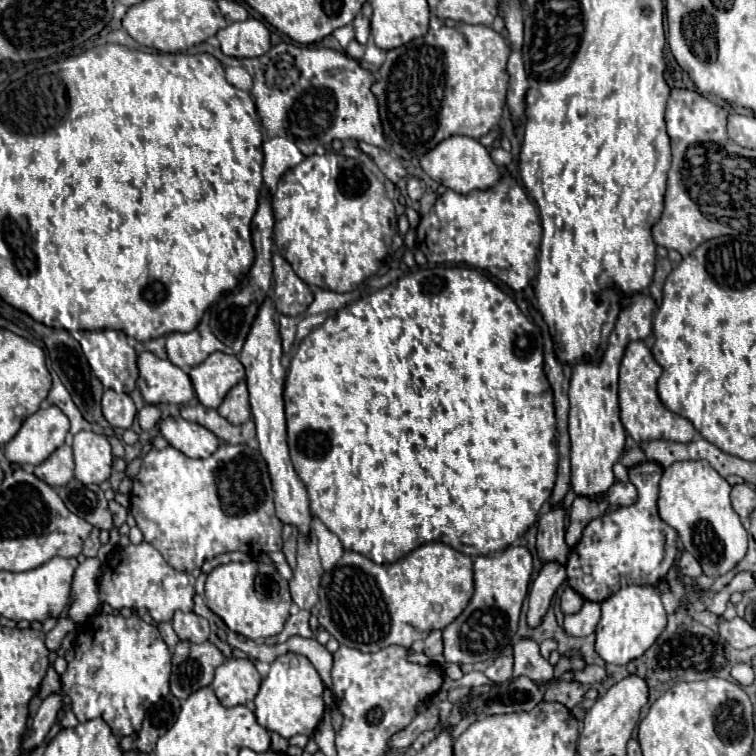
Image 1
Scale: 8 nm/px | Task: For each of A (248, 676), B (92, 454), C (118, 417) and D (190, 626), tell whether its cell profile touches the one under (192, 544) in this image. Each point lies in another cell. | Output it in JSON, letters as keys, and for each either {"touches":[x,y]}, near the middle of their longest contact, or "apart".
{"A":"apart","B":"apart","C":"apart","D":"apart"}

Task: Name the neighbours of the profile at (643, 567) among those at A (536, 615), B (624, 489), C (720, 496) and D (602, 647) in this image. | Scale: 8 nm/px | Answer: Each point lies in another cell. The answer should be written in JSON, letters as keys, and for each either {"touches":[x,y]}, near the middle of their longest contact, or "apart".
{"A":{"touches":[566,573]},"B":{"touches":[635,499]},"C":{"touches":[657,505]},"D":{"touches":[626,586]}}

